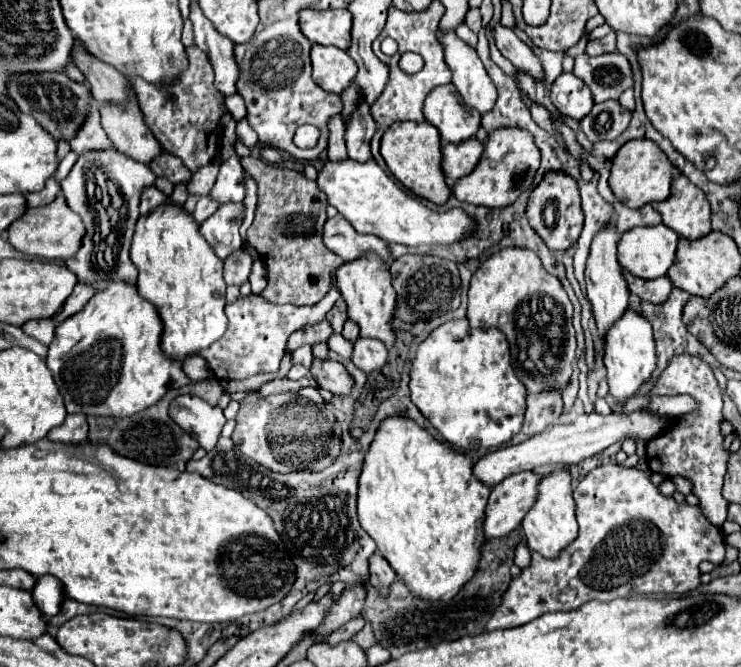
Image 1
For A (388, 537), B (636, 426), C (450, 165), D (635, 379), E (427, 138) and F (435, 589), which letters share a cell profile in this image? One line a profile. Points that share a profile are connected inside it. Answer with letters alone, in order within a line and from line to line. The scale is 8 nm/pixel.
A F
B
C
D
E

